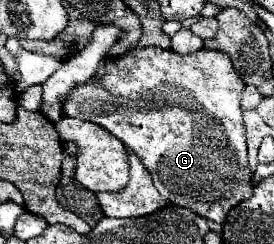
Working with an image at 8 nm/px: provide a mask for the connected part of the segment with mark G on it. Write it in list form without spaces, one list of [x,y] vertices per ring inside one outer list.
[[[143,48],[123,54],[123,58],[109,58],[107,66],[109,72],[101,82],[89,80],[71,94],[63,104],[63,114],[95,122],[115,134],[139,156],[149,170],[155,188],[171,204],[189,208],[195,214],[221,224],[233,206],[251,196],[253,188],[247,164],[245,126],[239,108],[239,96],[245,84],[239,80],[231,58],[223,52],[205,48],[187,56],[163,48]]]

